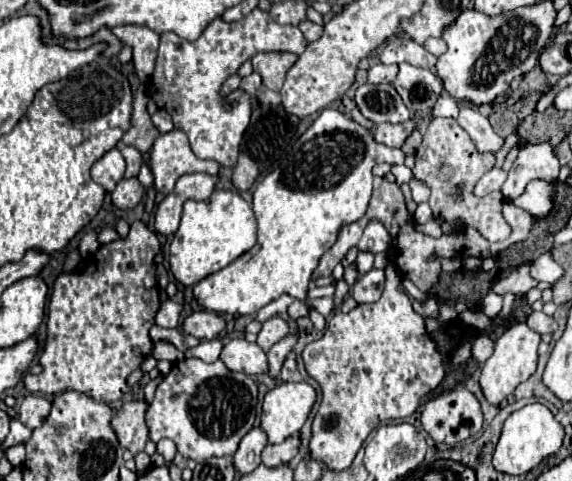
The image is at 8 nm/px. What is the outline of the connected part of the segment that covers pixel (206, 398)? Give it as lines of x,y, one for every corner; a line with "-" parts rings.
183,359
183,361
177,361
173,365
173,369
157,385
155,401
147,409
145,423
147,423
147,431
149,431
151,441
157,443
159,439
169,437
175,441
177,451
183,457
203,461
209,457
233,455
237,451
239,441
253,427
255,405
257,405
257,385
249,375
229,371
223,365
223,361
205,363
201,359

